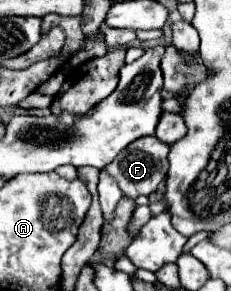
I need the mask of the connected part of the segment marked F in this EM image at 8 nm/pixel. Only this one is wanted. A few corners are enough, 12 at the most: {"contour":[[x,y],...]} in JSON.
{"contour":[[144,136],[104,170],[124,196],[148,196],[166,178],[168,144]]}

